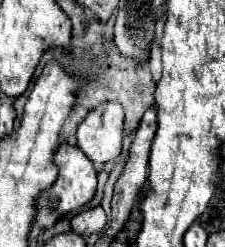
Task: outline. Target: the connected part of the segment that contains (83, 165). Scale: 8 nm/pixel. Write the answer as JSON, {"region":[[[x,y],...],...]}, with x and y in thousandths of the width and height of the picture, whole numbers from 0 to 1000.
{"region":[[[262,587],[253,619],[236,628],[236,660],[253,668],[253,733],[200,773],[182,781],[191,798],[164,798],[164,879],[147,919],[164,927],[218,927],[236,919],[244,895],[262,895],[271,879],[289,879],[316,854],[360,846],[378,822],[396,822],[422,789],[422,757],[431,757],[431,692],[413,676],[413,660],[342,603],[316,587]]]}

